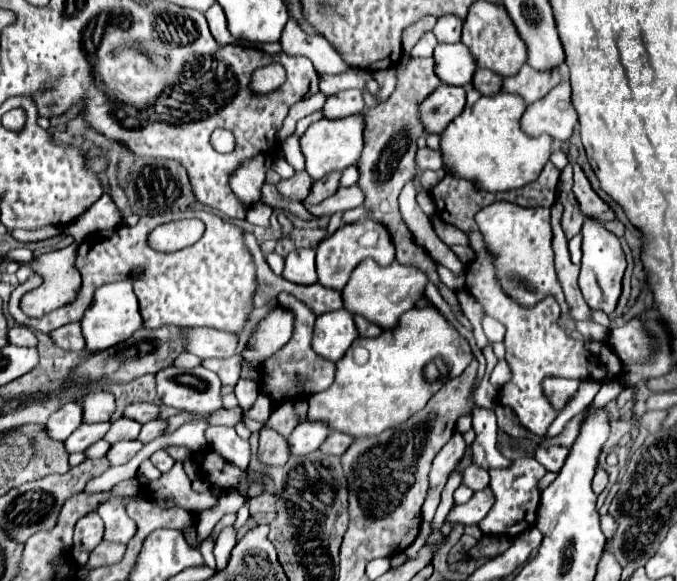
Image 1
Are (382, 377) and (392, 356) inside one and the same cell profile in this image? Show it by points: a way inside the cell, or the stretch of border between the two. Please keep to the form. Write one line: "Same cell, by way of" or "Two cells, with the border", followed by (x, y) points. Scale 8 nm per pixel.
Same cell, by way of (391, 369)

